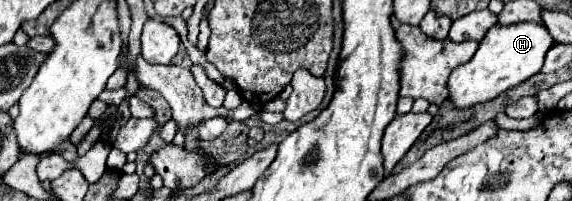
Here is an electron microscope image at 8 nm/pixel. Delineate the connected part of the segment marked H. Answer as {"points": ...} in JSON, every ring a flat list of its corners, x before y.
{"points":[[533,22,511,24,511,26,495,24,479,42,479,50,475,52,475,56,461,68,453,70,449,78,449,98,457,108,471,108,473,104,497,98,501,92,537,74,543,66,547,50,553,44,555,40,543,24,533,24]]}

